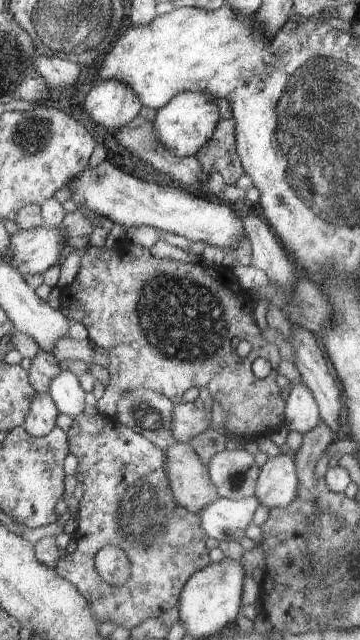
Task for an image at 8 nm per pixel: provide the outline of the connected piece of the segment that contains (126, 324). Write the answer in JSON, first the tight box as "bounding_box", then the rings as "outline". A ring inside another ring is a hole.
{"bounding_box":[59,241,285,439],"outline":[[[123,241],[123,243],[116,243],[113,248],[106,249],[105,247],[88,246],[85,255],[81,257],[81,269],[75,277],[75,281],[71,285],[67,285],[60,289],[60,305],[59,310],[68,320],[79,321],[85,325],[88,332],[88,338],[91,339],[98,347],[101,347],[104,351],[107,351],[110,361],[108,363],[109,374],[111,375],[111,382],[106,387],[104,395],[97,401],[97,411],[99,414],[103,414],[106,417],[114,418],[118,412],[118,400],[125,394],[128,390],[133,388],[148,388],[149,390],[161,393],[165,397],[170,398],[171,402],[174,404],[179,404],[182,401],[182,396],[185,391],[196,387],[197,389],[207,389],[214,401],[219,403],[220,407],[227,415],[227,421],[225,421],[225,432],[228,436],[239,435],[243,439],[257,439],[259,435],[265,435],[265,433],[273,433],[279,423],[283,423],[283,411],[285,408],[285,399],[281,399],[281,391],[275,383],[275,377],[277,377],[279,364],[279,353],[280,350],[275,344],[267,343],[259,331],[259,327],[251,329],[251,311],[247,315],[247,305],[245,305],[245,291],[239,287],[237,279],[231,275],[232,269],[229,266],[211,266],[206,263],[191,264],[176,260],[169,260],[164,258],[155,258],[151,250],[145,246],[139,246],[138,244],[133,244],[132,242]],[[225,309],[229,311],[229,315],[233,313],[233,323],[225,323],[223,315],[225,315]],[[242,340],[248,340],[253,349],[247,357],[239,357],[236,353],[236,346]],[[260,357],[264,357],[269,363],[271,363],[272,371],[268,377],[265,379],[257,379],[252,371],[252,363]]]}

